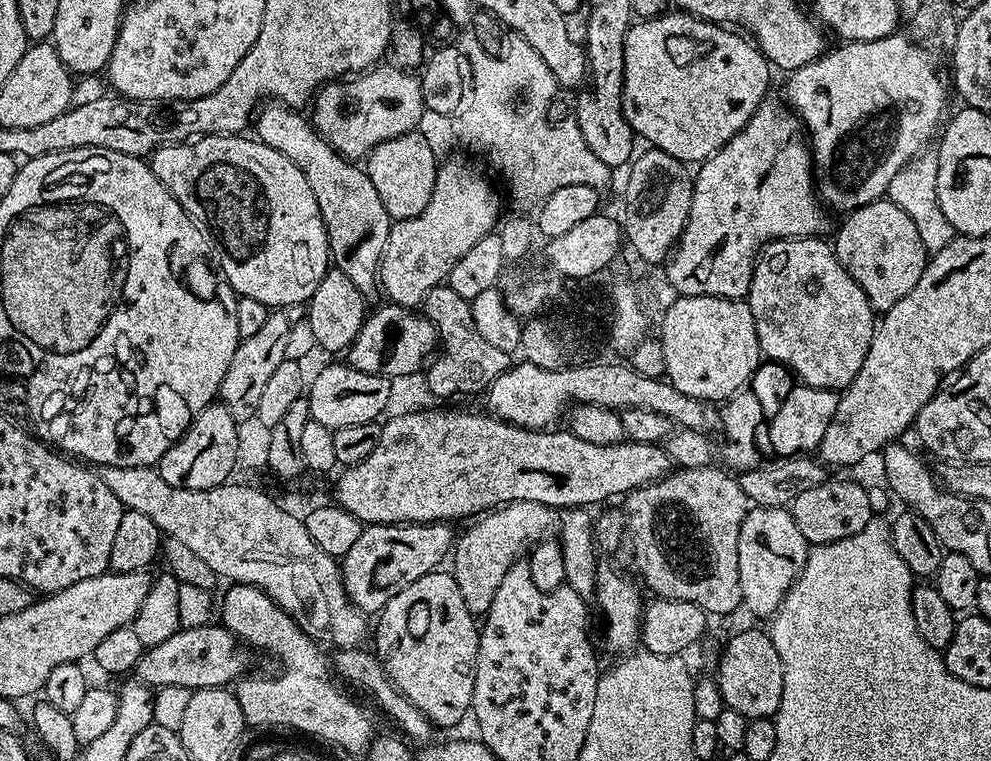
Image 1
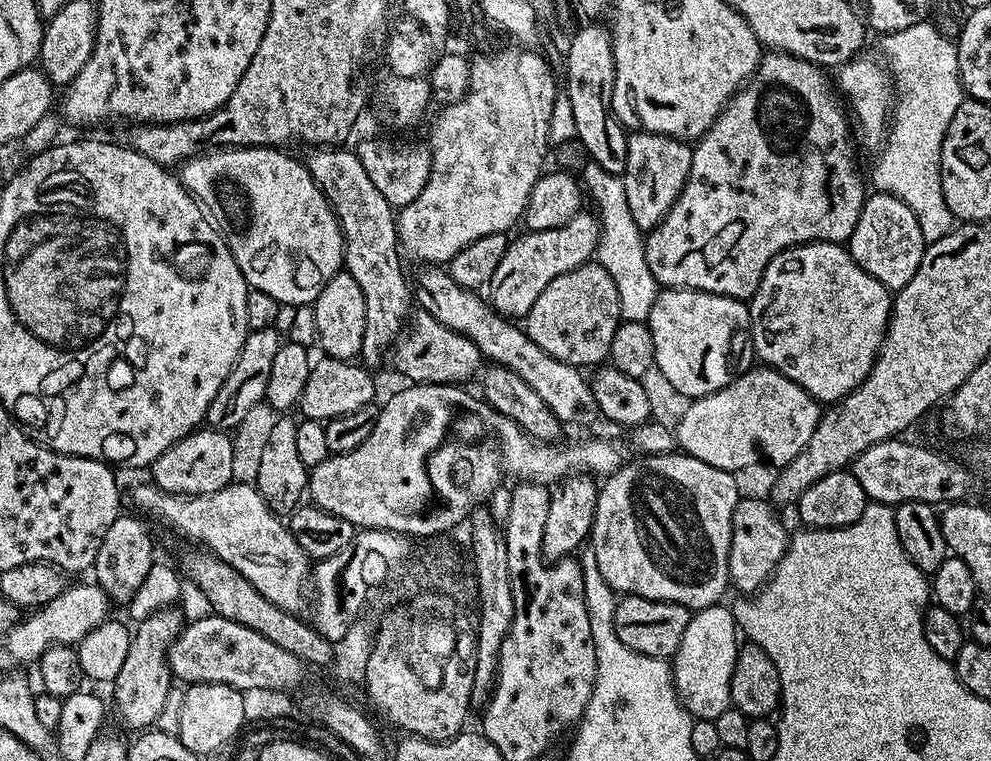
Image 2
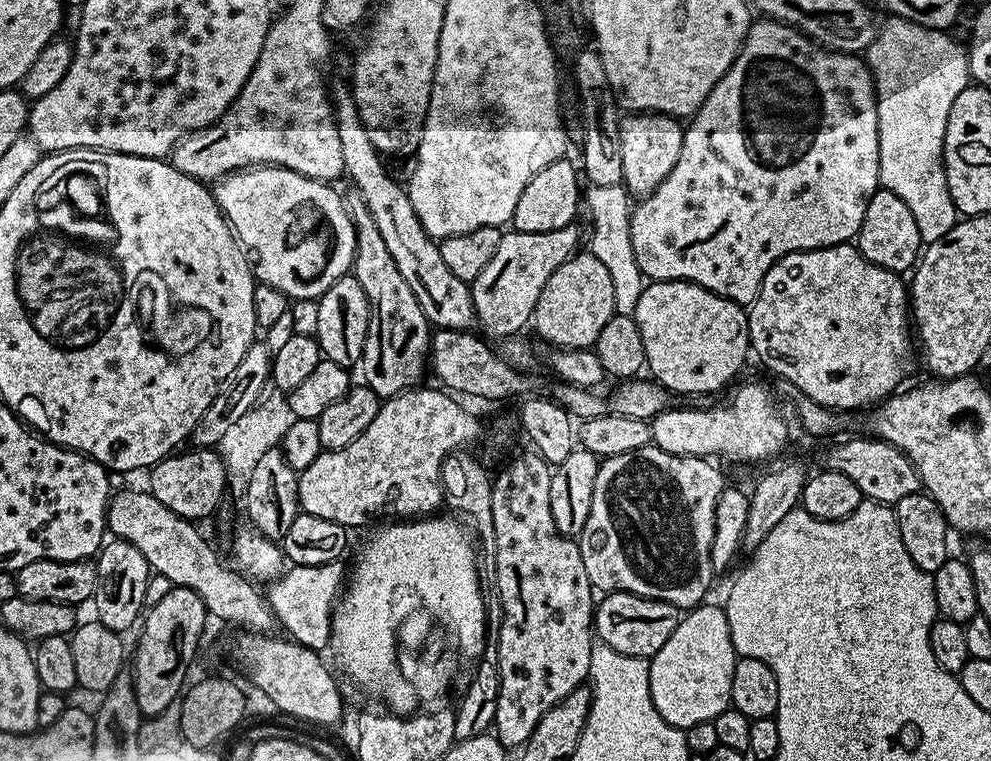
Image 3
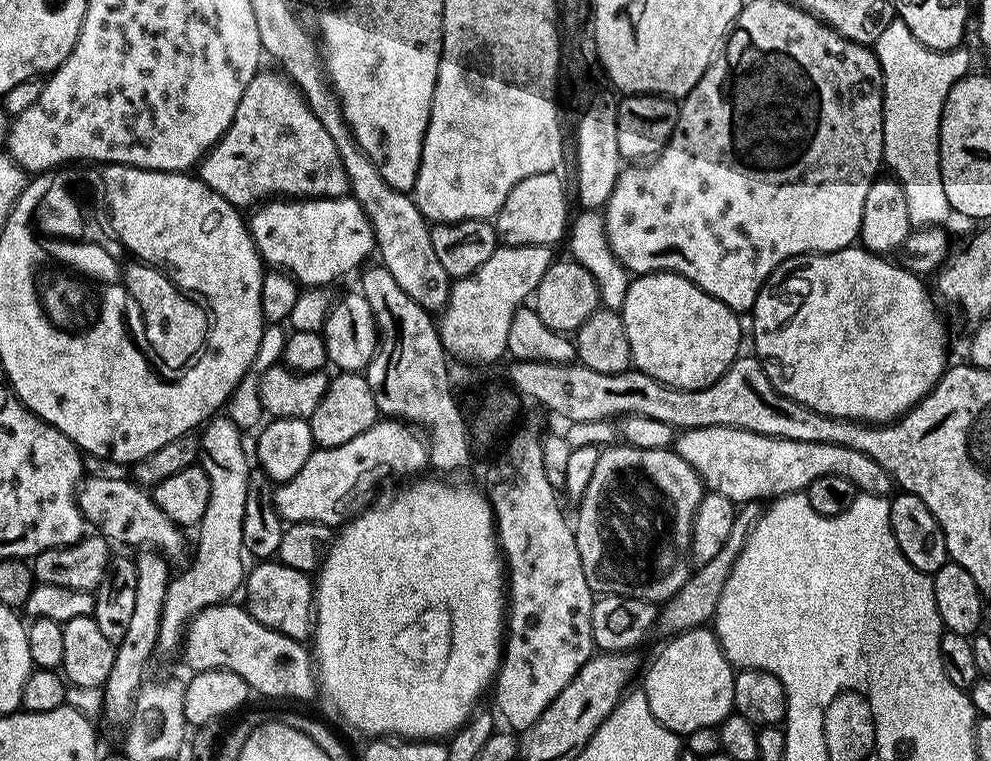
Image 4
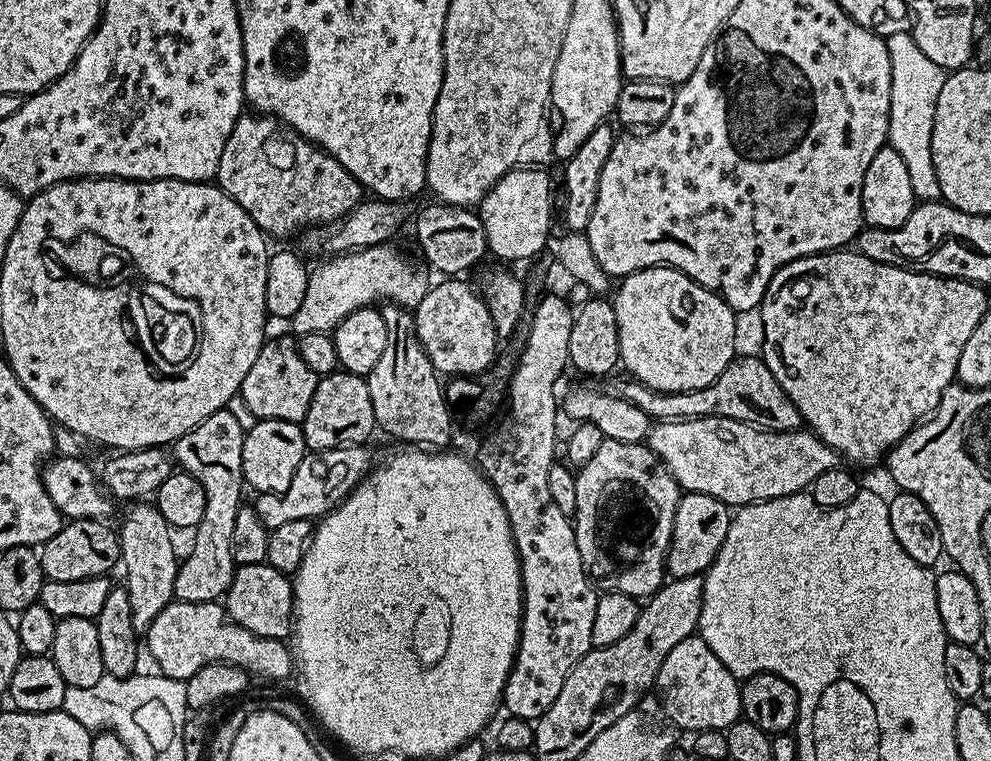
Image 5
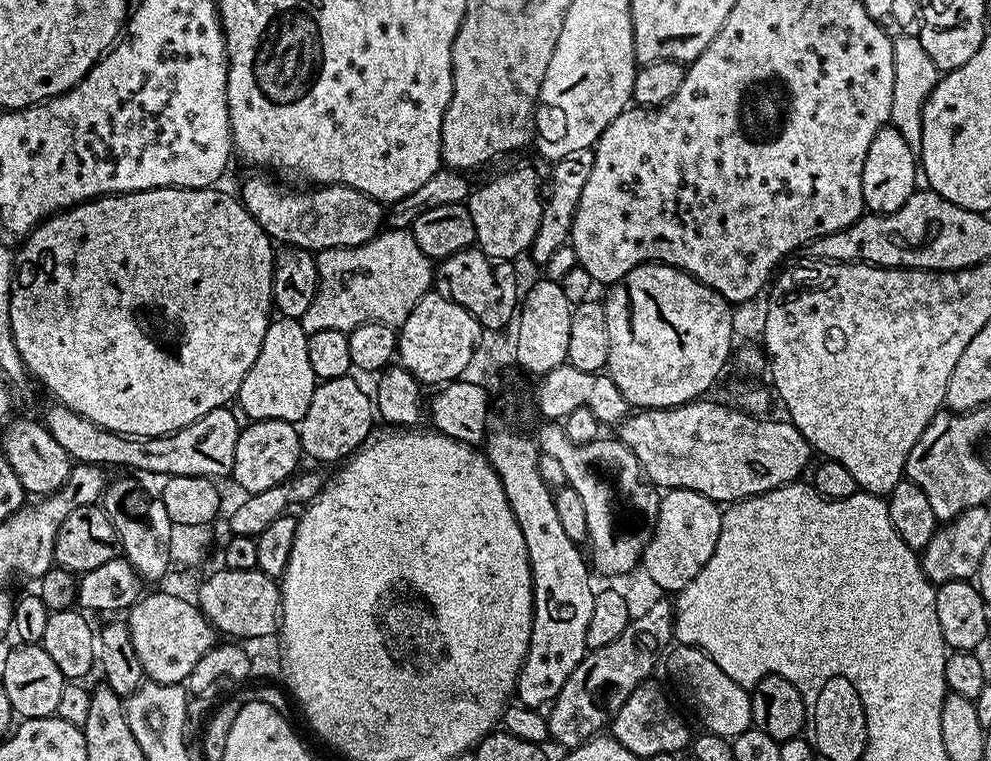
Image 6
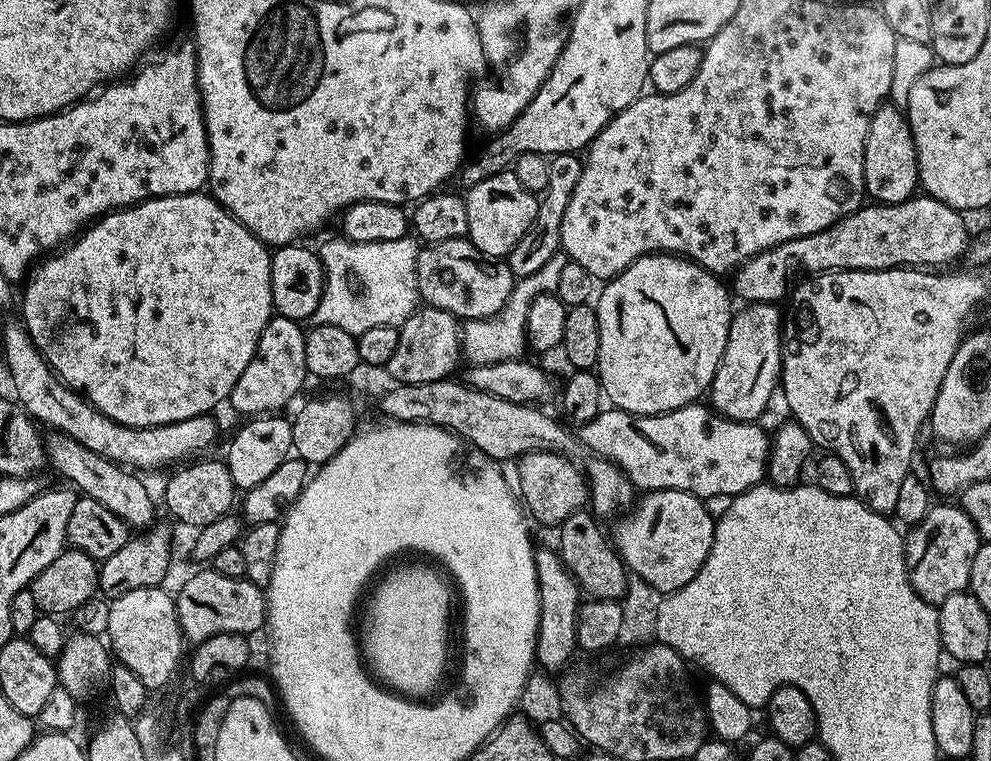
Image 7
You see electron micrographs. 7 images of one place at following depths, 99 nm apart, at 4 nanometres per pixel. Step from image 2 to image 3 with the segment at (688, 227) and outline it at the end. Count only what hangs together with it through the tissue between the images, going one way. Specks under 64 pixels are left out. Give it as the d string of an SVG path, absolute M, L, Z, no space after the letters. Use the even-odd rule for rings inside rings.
M760 18L748 29L740 53L734 58L730 70L710 90L706 102L696 115L687 121L682 138L682 154L674 170L654 190L654 194L643 197L633 207L630 218L630 242L634 246L634 258L649 281L689 280L691 284L702 286L714 294L733 300L741 306L751 306L758 298L766 274L786 254L809 252L811 248L829 248L835 244L855 241L858 230L866 218L866 206L870 198L880 188L880 159L878 158L878 106L876 105L876 85L872 83L872 73L859 55L833 52L815 40L808 39L797 28L791 28L779 20Z

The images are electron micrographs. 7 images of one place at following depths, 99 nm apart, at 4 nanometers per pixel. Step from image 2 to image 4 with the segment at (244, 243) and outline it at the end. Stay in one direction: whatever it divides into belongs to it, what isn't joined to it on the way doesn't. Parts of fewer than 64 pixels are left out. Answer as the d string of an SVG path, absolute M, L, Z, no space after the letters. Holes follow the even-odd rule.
M351 195L334 198L272 198L261 203L250 216L252 241L260 252L260 259L273 269L293 276L297 284L310 288L329 286L339 276L352 272L376 247L374 230L370 218L359 202Z

